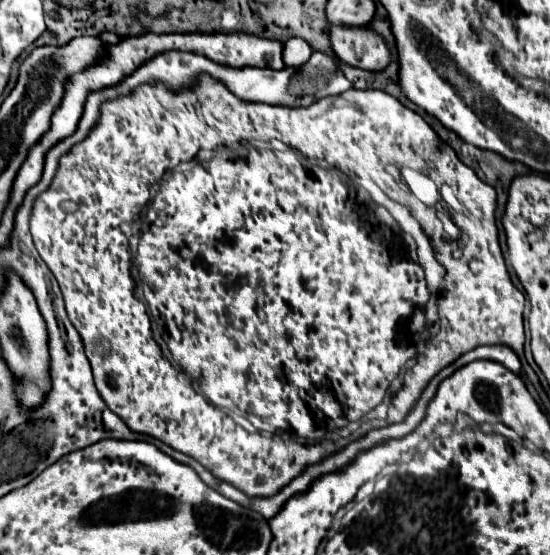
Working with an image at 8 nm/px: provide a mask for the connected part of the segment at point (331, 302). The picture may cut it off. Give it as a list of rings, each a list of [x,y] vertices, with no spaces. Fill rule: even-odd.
[[[201,76],[199,86],[195,86],[193,90],[177,92],[177,94],[167,92],[161,84],[139,86],[131,96],[125,96],[125,98],[103,104],[99,124],[89,132],[89,136],[83,142],[79,142],[75,148],[71,148],[69,154],[65,154],[61,158],[59,170],[57,170],[49,190],[43,192],[35,200],[33,214],[31,214],[30,218],[30,232],[35,248],[39,250],[41,258],[45,260],[49,270],[55,274],[55,278],[57,278],[61,290],[63,290],[69,320],[73,322],[73,326],[79,330],[79,334],[83,338],[85,354],[87,354],[87,358],[91,362],[91,368],[93,368],[95,386],[97,386],[101,398],[109,404],[109,408],[117,416],[121,416],[125,420],[125,424],[133,432],[149,434],[149,436],[157,438],[157,440],[163,440],[171,448],[195,458],[215,478],[219,478],[223,482],[229,482],[235,488],[239,488],[241,492],[245,492],[247,496],[255,498],[255,496],[275,494],[283,484],[289,484],[289,480],[299,476],[299,472],[303,472],[303,468],[307,464],[315,464],[315,460],[321,460],[323,456],[329,456],[331,452],[337,452],[339,448],[347,446],[351,442],[351,438],[343,438],[343,440],[337,440],[337,442],[323,440],[323,438],[335,426],[347,426],[349,422],[357,422],[357,420],[361,420],[363,414],[367,414],[371,408],[381,404],[385,392],[389,390],[391,380],[399,374],[399,368],[411,356],[415,356],[415,340],[419,340],[419,332],[425,330],[423,308],[425,308],[425,302],[429,300],[429,292],[427,292],[423,270],[421,270],[421,266],[417,262],[417,252],[415,252],[413,238],[403,234],[397,228],[395,220],[391,218],[391,214],[383,206],[377,206],[381,204],[377,203],[376,198],[374,198],[376,197],[373,194],[375,192],[384,193],[386,198],[401,202],[403,206],[407,206],[411,210],[411,214],[419,220],[423,232],[431,240],[437,262],[447,270],[447,274],[443,278],[443,286],[439,290],[439,298],[437,298],[435,306],[431,310],[427,310],[429,338],[427,338],[423,354],[419,354],[415,366],[405,372],[403,386],[401,386],[399,394],[393,396],[393,400],[389,404],[387,418],[369,422],[369,428],[379,428],[379,426],[387,426],[387,424],[395,424],[395,422],[403,420],[403,416],[407,416],[407,408],[411,408],[411,404],[415,404],[415,396],[419,396],[419,392],[423,390],[423,384],[427,380],[431,380],[431,376],[435,372],[439,372],[439,368],[445,368],[447,364],[451,364],[451,360],[455,360],[455,356],[475,348],[475,344],[477,346],[479,344],[505,344],[505,346],[513,348],[517,352],[517,356],[523,356],[521,346],[525,342],[525,332],[523,332],[525,294],[521,290],[517,290],[517,286],[513,284],[513,280],[509,276],[509,270],[505,266],[505,260],[503,260],[501,246],[499,246],[499,228],[497,228],[497,218],[495,218],[495,212],[497,212],[497,192],[495,192],[495,188],[481,182],[477,178],[477,174],[457,158],[455,150],[451,146],[447,146],[445,142],[441,142],[441,138],[433,132],[433,128],[427,122],[417,112],[411,112],[407,106],[403,106],[395,96],[391,96],[391,94],[387,94],[383,90],[355,90],[355,88],[351,88],[351,90],[347,90],[343,94],[327,96],[327,98],[323,98],[323,100],[307,106],[307,108],[283,108],[283,106],[267,106],[267,104],[247,104],[247,102],[231,96],[231,92],[227,92],[227,88],[221,88],[221,84],[217,84],[215,80],[211,80],[207,76]],[[403,167],[410,167],[422,173],[427,173],[439,187],[443,184],[451,186],[453,194],[459,196],[459,201],[463,206],[466,209],[471,208],[469,220],[465,224],[459,224],[459,228],[463,228],[465,234],[467,234],[467,246],[465,246],[463,256],[459,260],[451,258],[451,244],[447,240],[447,234],[443,232],[443,226],[441,226],[441,220],[437,218],[437,212],[427,208],[425,204],[421,204],[411,192],[397,192],[397,188],[391,188],[391,184],[397,185],[396,178],[393,175],[390,176],[387,182],[381,184],[387,194],[374,183],[371,187],[364,187],[365,184],[356,180],[359,177],[362,178],[358,180],[374,180],[372,176],[379,176],[379,172],[387,172],[389,168]],[[154,182],[160,187],[159,196],[149,204],[149,210],[147,210],[147,216],[145,216],[145,222],[143,222],[143,228],[141,228],[139,248],[137,248],[137,252],[139,252],[139,286],[143,288],[143,294],[145,294],[145,300],[147,300],[147,310],[145,310],[145,304],[135,296],[135,280],[131,276],[133,254],[131,254],[131,246],[127,242],[127,236],[119,230],[119,224],[123,224],[123,222],[129,224],[129,222],[139,218],[143,206],[149,202],[149,186]],[[471,260],[481,262],[481,272],[479,274],[471,272],[471,268],[469,268]],[[147,312],[149,312],[149,316],[153,320],[153,326],[155,326],[155,320],[157,320],[157,328],[159,328],[157,332],[167,342],[167,346],[169,346],[169,350],[173,354],[173,360],[180,370],[173,368],[173,364],[161,354],[161,348],[153,338],[151,322],[149,322]],[[347,322],[351,322],[351,332],[335,332],[335,330],[347,330]],[[269,432],[291,432],[291,434],[295,434],[299,438],[305,438],[309,442],[313,442],[313,440],[323,440],[323,442],[303,444],[303,442],[297,442],[297,440],[281,440],[279,436],[269,438]]]

